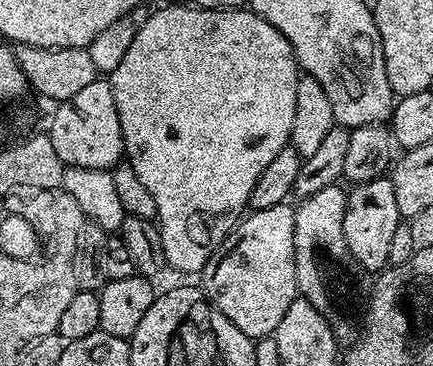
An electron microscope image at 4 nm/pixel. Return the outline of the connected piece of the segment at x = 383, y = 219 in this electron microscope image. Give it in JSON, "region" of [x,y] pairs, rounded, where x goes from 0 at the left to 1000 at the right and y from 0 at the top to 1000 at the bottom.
{"region":[[[901,486],[864,489],[850,500],[818,503],[801,522],[797,571],[797,661],[822,721],[829,719],[855,746],[873,746],[898,721],[898,669],[908,669],[908,637],[926,617],[926,590],[917,571],[917,544],[908,538]]]}

